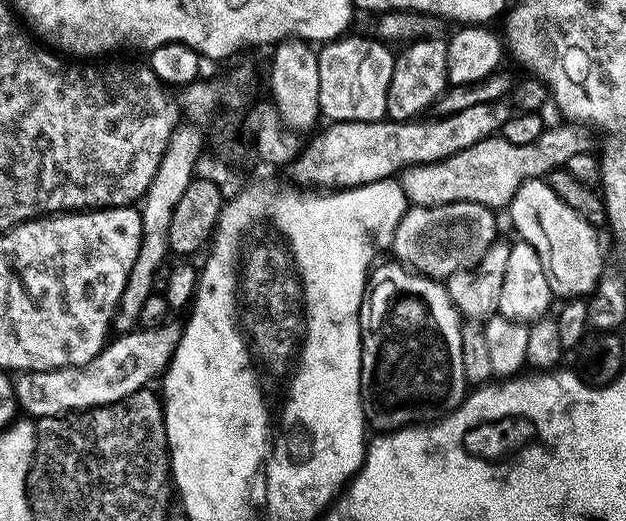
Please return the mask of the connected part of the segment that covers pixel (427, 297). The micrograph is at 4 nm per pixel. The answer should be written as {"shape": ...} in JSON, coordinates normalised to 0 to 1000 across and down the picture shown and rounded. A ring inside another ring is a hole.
{"shape":[[[623,499],[610,511],[601,509],[594,516],[589,534],[597,547],[588,555],[577,591],[573,593],[573,635],[577,637],[577,770],[580,772],[580,800],[585,816],[599,823],[599,829],[617,829],[620,825],[642,825],[645,818],[665,814],[687,814],[730,787],[740,774],[740,766],[749,754],[749,735],[743,729],[743,706],[736,706],[736,637],[740,618],[733,593],[724,583],[712,547],[706,539],[677,532],[652,514],[636,499]]]}

